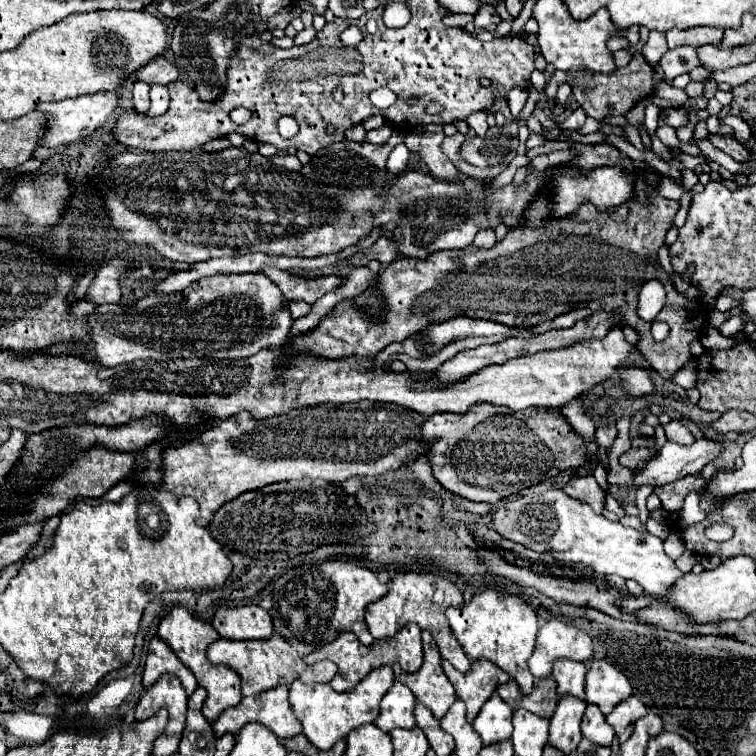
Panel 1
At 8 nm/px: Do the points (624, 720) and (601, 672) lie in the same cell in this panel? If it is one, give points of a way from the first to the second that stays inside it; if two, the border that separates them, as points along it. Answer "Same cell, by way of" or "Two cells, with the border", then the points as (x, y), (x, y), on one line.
Two cells, with the border (606, 715), (611, 714), (612, 710), (620, 702), (622, 702), (622, 700), (627, 700), (630, 696), (633, 696), (634, 694)

